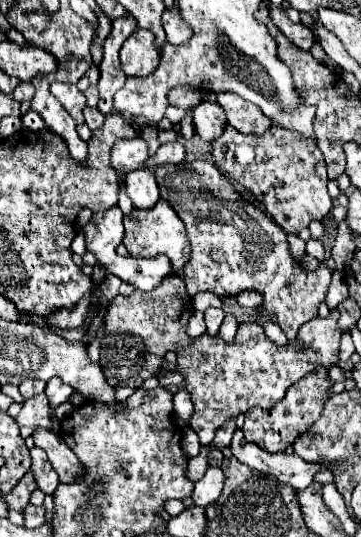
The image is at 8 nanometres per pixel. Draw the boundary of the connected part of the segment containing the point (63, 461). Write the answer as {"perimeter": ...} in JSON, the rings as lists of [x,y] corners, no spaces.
{"perimeter":[[[36,429],[32,437],[34,443],[48,453],[52,467],[60,475],[60,483],[74,483],[84,477],[84,465],[78,461],[74,451],[64,443],[64,439],[58,439],[56,433],[46,429]]]}

